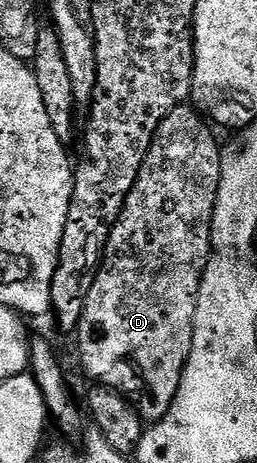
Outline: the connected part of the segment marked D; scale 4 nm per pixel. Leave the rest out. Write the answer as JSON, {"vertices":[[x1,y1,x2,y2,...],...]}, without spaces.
{"vertices":[[181,105,166,113,162,125,158,125,154,141,146,153,146,161,138,173,138,181,134,181,134,189,130,189,130,197,126,197,126,205,112,226,112,232,104,245,104,253,100,261,100,272,94,277,94,285,90,285,90,293,86,297,86,309,82,309,80,326,74,332,74,338,80,342,80,359,84,371,101,387,113,387,121,395,128,396,128,400,136,406,136,412,145,424,157,423,174,405,174,397,180,388,184,366,188,364,190,349,194,341,194,313,196,312,196,294,204,276,204,267,208,263,208,256,212,253,212,214,218,197,218,185,222,173,222,150,216,144,217,132,206,122,205,116,197,111,195,106]]}

